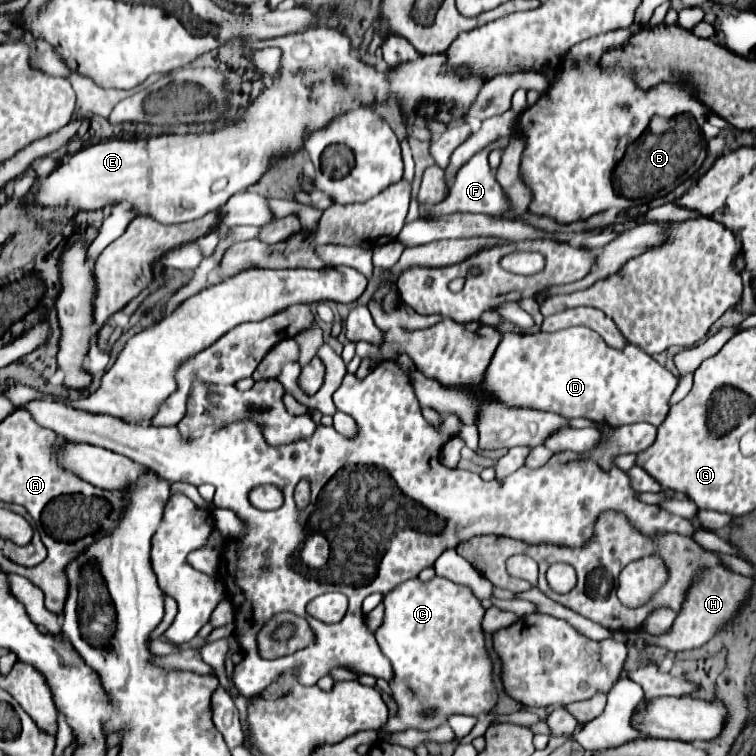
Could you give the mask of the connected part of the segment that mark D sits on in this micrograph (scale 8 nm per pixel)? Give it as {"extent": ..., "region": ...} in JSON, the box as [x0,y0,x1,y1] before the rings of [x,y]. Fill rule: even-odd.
{"extent":[412,326,678,426],"region":[[[576,326],[560,330],[554,334],[534,332],[534,334],[504,334],[480,384],[470,386],[444,386],[438,380],[428,380],[420,372],[412,372],[412,386],[420,406],[430,406],[440,414],[458,412],[464,424],[476,424],[480,416],[482,402],[498,402],[506,408],[538,408],[544,412],[554,412],[564,418],[588,418],[606,426],[624,426],[634,422],[650,422],[660,426],[668,414],[668,400],[678,386],[678,378],[672,376],[662,364],[658,364],[650,354],[646,354],[636,344],[626,344],[624,348],[610,348],[594,330]]]}

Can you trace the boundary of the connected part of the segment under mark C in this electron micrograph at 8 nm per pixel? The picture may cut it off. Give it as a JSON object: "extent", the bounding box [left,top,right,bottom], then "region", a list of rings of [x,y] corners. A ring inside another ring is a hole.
{"extent":[376,576,498,734],"region":[[[434,576],[428,582],[420,582],[418,578],[406,580],[384,596],[384,622],[376,630],[376,638],[394,668],[394,680],[390,688],[398,704],[398,716],[390,718],[382,732],[394,734],[394,732],[404,732],[408,728],[432,730],[438,728],[452,714],[480,716],[488,714],[496,706],[498,694],[492,682],[492,662],[484,650],[484,634],[480,628],[482,618],[484,618],[484,608],[480,606],[480,600],[472,594],[472,590],[454,584],[442,576]]]}

